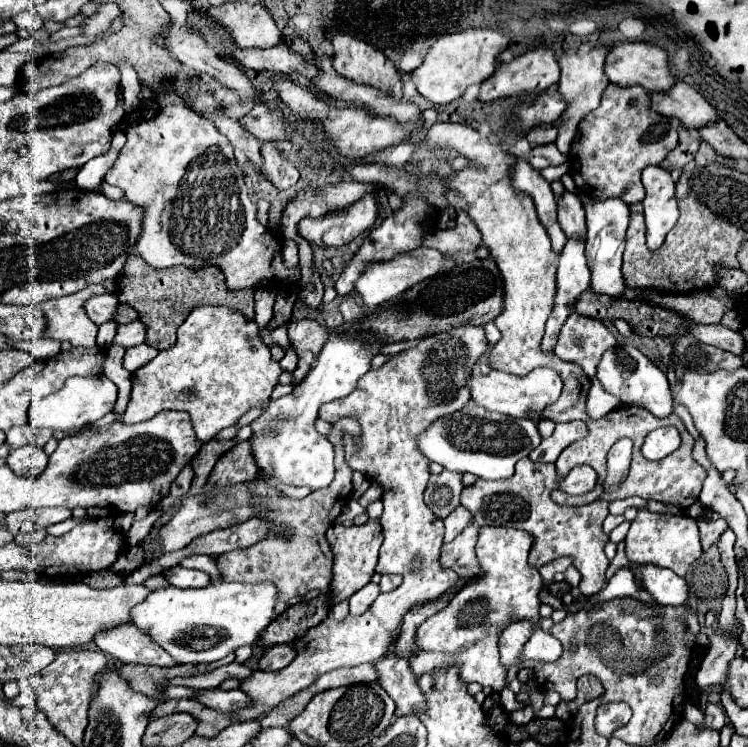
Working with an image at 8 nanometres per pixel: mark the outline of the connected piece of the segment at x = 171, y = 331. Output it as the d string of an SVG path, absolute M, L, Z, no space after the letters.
M128 255L122 275L118 275L118 287L114 295L120 303L136 309L140 313L140 321L146 325L146 343L156 349L168 349L176 341L176 329L190 315L194 307L200 305L222 305L234 311L240 311L246 319L254 319L254 295L250 293L230 293L222 283L222 273L218 267L170 267L166 271L158 271L144 263L140 255Z

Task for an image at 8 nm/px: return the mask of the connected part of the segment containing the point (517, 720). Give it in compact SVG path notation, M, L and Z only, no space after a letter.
M524 705L522 709L516 709L510 713L510 721L514 725L528 725L532 719L534 719L534 711L530 705Z

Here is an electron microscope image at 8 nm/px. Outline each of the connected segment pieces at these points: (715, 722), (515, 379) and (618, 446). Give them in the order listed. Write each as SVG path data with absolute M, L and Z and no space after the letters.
M708 703L706 711L706 729L722 729L726 725L726 713L724 713L724 707L722 705L714 705L714 703Z
M534 369L526 377L502 373L502 371L490 371L488 375L472 375L468 379L468 387L472 393L472 401L488 411L504 413L508 417L530 417L532 413L540 419L542 411L552 405L562 391L562 379L552 369Z
M622 437L612 445L607 456L606 485L608 487L616 487L626 477L628 465L630 465L630 455L632 455L632 441L628 437Z

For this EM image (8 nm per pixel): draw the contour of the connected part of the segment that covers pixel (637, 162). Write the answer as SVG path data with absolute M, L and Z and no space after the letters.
M608 85L602 103L598 109L594 109L582 123L578 125L572 149L568 153L568 163L570 163L570 175L578 187L580 193L592 197L592 199L610 199L618 197L628 205L640 203L644 199L644 187L640 183L640 173L648 165L660 165L662 159L668 155L670 149L678 145L678 119L674 117L664 117L650 109L650 93L642 87L618 87L618 85Z

